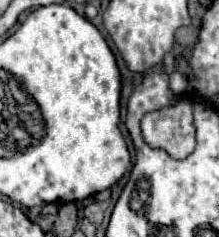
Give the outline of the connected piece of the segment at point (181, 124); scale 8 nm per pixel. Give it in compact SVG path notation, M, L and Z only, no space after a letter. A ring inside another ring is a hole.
M182 100L172 108L162 108L150 112L142 120L144 140L154 148L164 148L170 156L184 158L194 146L194 126L192 126L192 102Z

